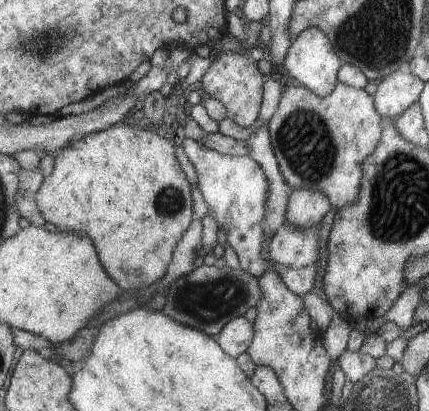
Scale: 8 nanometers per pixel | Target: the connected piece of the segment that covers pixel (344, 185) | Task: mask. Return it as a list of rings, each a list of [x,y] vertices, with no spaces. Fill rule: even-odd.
[[[337,81],[334,90],[321,97],[302,85],[283,88],[267,127],[272,154],[291,189],[322,192],[335,211],[356,202],[361,192],[362,160],[373,153],[382,132],[378,111],[364,89]]]

